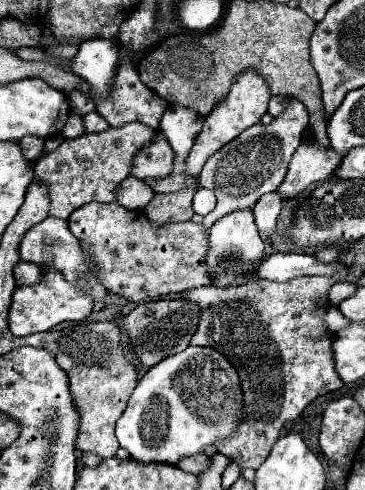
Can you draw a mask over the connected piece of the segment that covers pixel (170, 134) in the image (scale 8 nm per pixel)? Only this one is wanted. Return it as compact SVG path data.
M169 107L161 119L161 133L171 143L175 151L175 167L173 173L181 173L185 169L187 157L187 113L193 113L185 107Z

